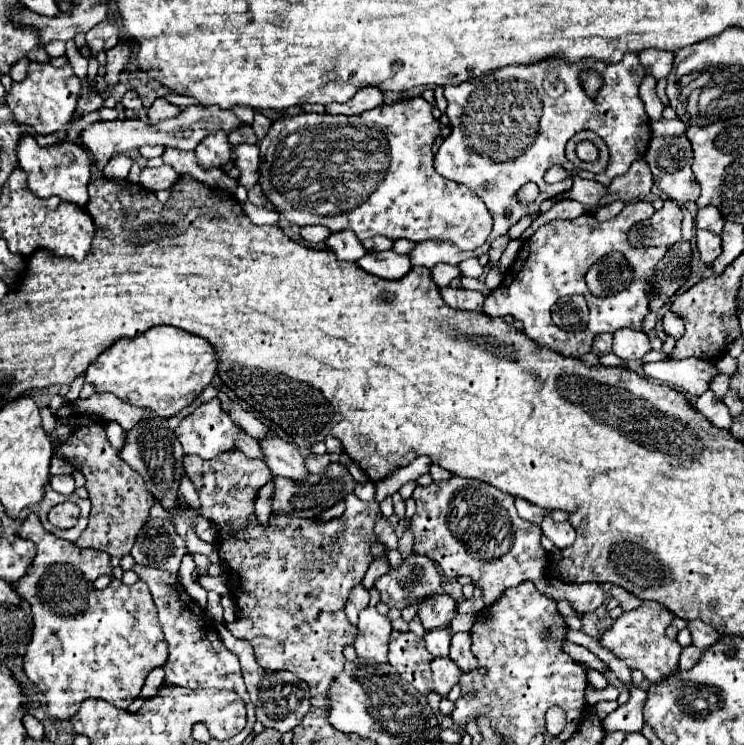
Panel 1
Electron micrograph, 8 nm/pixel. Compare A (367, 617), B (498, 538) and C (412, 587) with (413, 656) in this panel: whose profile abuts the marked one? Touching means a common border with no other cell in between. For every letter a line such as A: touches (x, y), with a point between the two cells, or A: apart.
A: touches (388, 650)
B: apart
C: apart

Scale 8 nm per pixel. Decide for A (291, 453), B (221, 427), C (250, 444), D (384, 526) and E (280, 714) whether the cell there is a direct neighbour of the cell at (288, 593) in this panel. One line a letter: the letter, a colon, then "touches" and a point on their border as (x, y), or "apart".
A: touches (269, 468)
B: touches (212, 456)
C: touches (250, 456)
D: touches (372, 526)
E: touches (297, 678)

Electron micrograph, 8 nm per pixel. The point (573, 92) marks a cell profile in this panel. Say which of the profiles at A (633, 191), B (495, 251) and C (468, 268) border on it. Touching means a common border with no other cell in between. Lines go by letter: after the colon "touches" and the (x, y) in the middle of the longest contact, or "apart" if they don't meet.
A: touches (625, 171)
B: touches (494, 240)
C: touches (467, 258)

